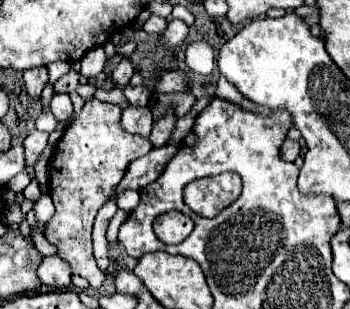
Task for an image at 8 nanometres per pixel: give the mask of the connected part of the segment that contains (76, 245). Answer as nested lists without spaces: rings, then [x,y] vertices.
[[[88,100],[82,112],[68,124],[54,150],[48,194],[54,200],[56,214],[46,224],[44,236],[58,246],[58,256],[70,264],[72,274],[88,280],[94,290],[100,290],[106,278],[92,256],[92,224],[96,212],[124,178],[128,164],[148,154],[152,148],[150,138],[128,134],[120,128],[120,110],[116,104]]]

